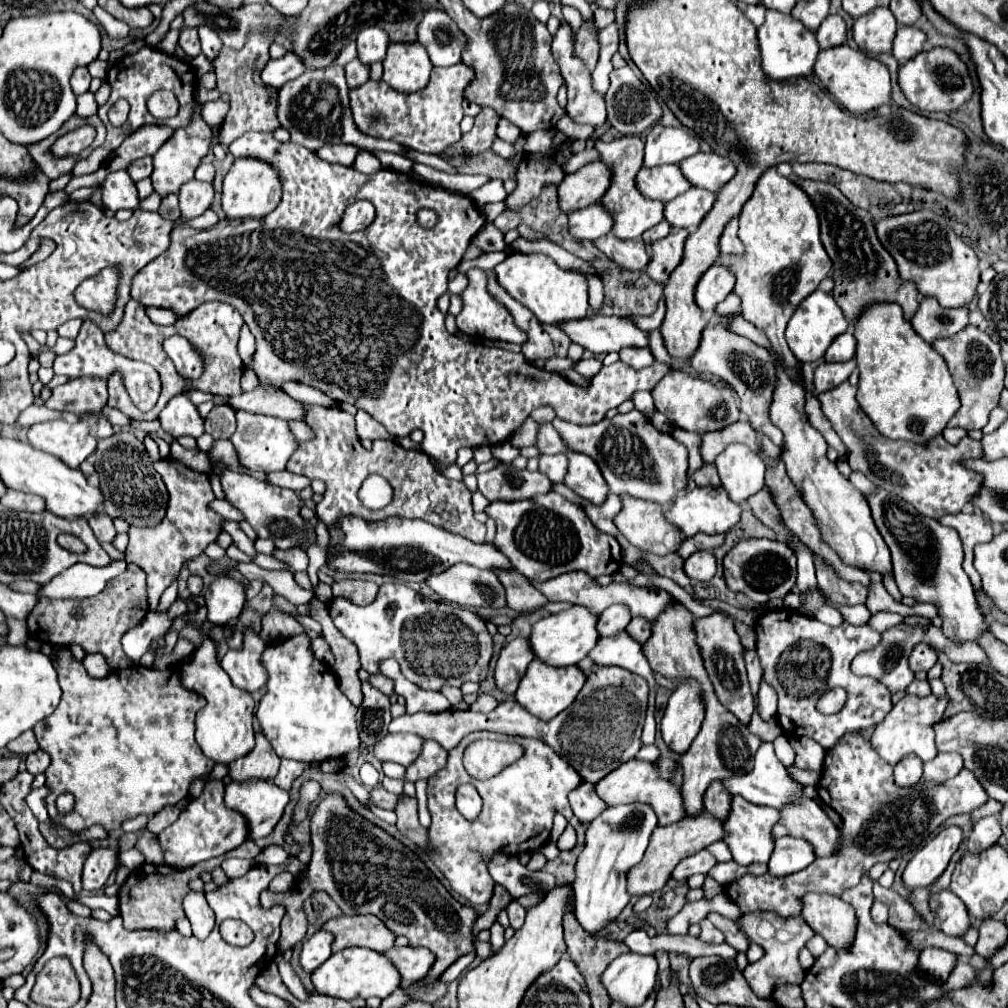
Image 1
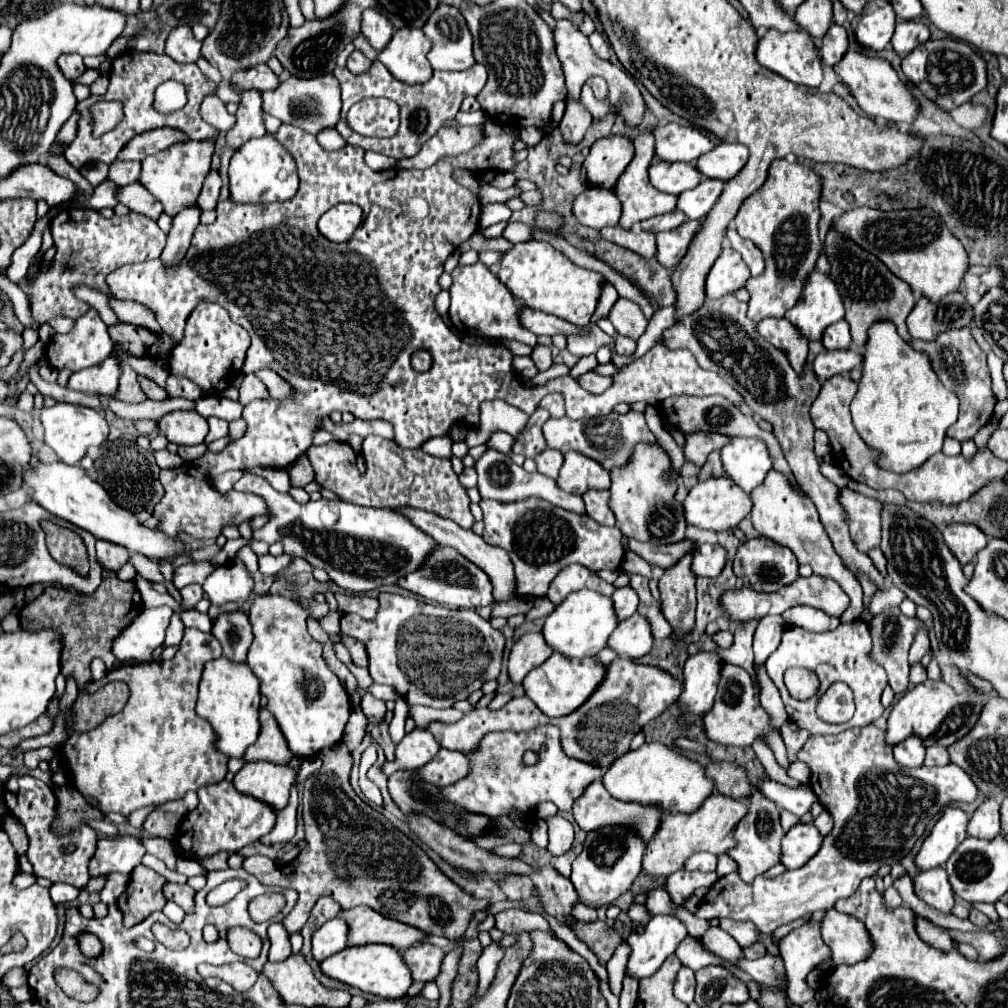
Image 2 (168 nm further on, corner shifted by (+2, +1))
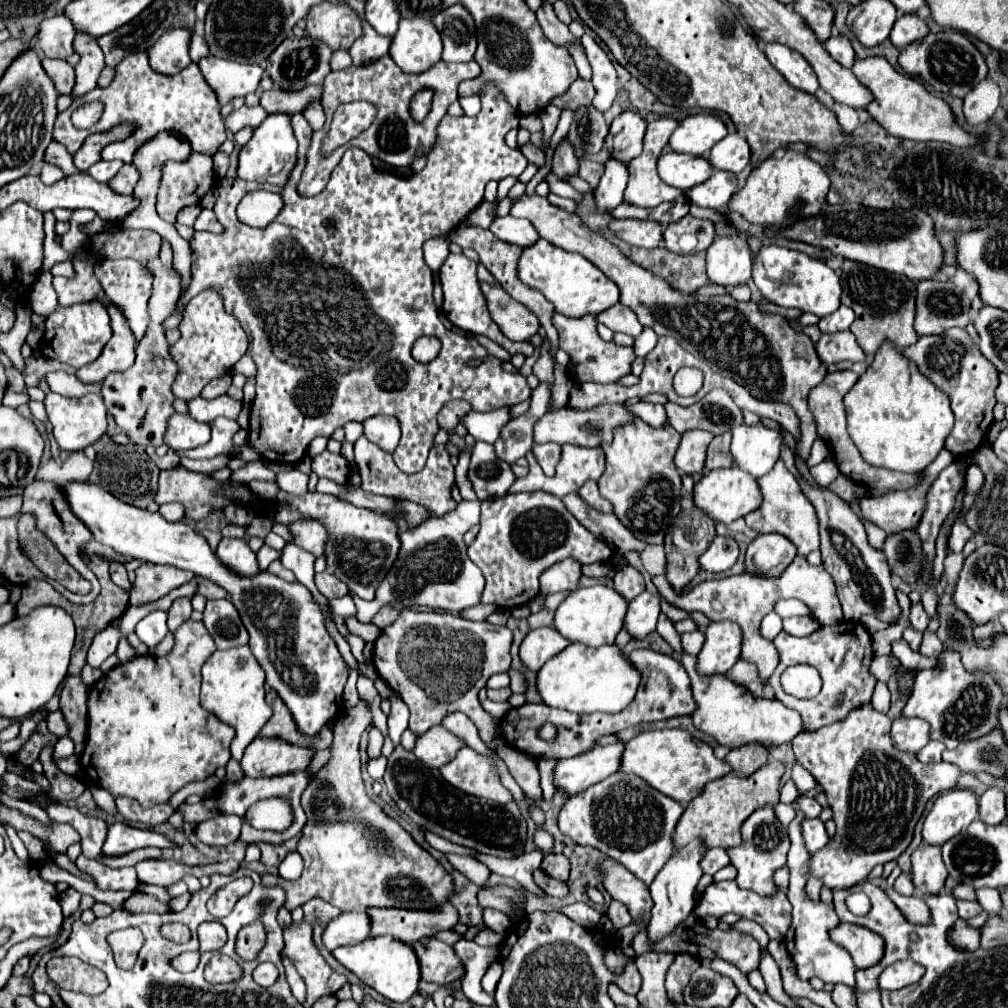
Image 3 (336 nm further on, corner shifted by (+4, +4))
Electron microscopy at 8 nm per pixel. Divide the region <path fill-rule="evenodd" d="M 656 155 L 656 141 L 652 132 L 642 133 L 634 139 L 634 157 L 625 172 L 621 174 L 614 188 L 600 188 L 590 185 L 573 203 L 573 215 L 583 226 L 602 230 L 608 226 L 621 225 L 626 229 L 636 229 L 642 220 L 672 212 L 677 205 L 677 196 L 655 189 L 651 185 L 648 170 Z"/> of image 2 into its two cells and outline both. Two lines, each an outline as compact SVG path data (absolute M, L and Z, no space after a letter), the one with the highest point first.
M652 132L642 133L634 139L634 157L629 163L625 172L621 174L614 185L614 192L617 193L622 205L622 214L618 225L626 229L636 229L642 220L652 219L653 216L672 212L677 205L677 196L670 195L655 189L651 185L648 170L651 160L656 155L656 141Z
M590 185L575 199L572 212L580 224L600 231L618 225L622 205L614 188Z

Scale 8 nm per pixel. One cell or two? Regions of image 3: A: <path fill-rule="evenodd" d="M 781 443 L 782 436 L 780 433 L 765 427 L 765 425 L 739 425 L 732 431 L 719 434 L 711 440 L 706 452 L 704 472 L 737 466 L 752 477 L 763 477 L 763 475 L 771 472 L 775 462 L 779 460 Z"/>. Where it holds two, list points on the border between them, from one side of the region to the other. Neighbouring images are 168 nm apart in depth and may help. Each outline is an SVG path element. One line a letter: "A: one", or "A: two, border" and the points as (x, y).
A: two, border (730, 432), (729, 452), (734, 465)

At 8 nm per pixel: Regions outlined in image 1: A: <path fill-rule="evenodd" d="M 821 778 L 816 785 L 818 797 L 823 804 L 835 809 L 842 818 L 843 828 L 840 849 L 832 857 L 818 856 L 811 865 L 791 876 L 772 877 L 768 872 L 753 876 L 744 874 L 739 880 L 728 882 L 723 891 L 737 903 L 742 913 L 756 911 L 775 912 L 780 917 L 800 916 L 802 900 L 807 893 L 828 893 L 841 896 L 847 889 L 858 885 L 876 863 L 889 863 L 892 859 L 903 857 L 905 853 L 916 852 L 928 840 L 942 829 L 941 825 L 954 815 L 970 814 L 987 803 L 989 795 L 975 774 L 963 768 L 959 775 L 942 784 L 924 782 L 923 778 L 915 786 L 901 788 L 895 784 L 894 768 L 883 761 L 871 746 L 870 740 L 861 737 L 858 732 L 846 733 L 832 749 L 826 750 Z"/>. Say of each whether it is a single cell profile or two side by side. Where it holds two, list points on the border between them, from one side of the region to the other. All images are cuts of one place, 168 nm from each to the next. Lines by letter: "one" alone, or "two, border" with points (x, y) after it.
A: one

